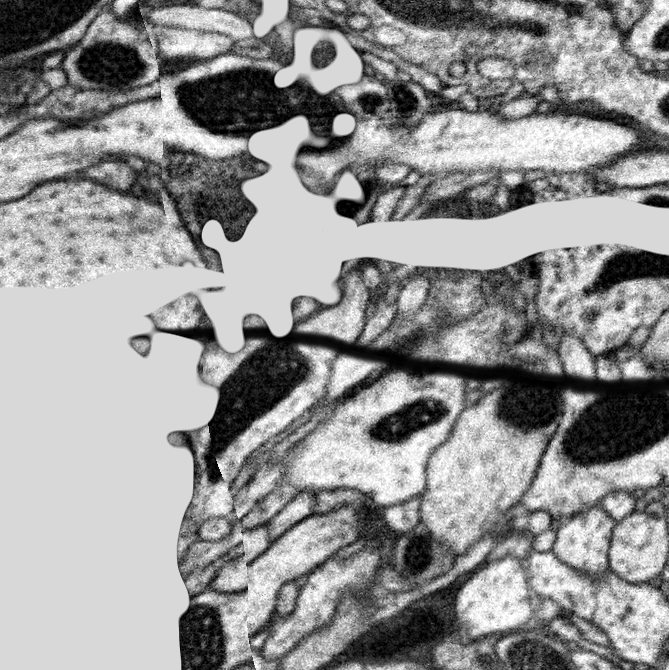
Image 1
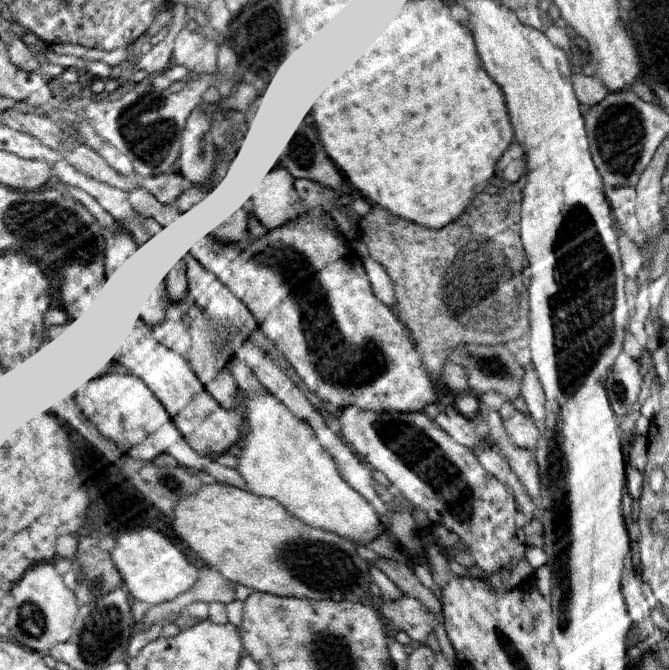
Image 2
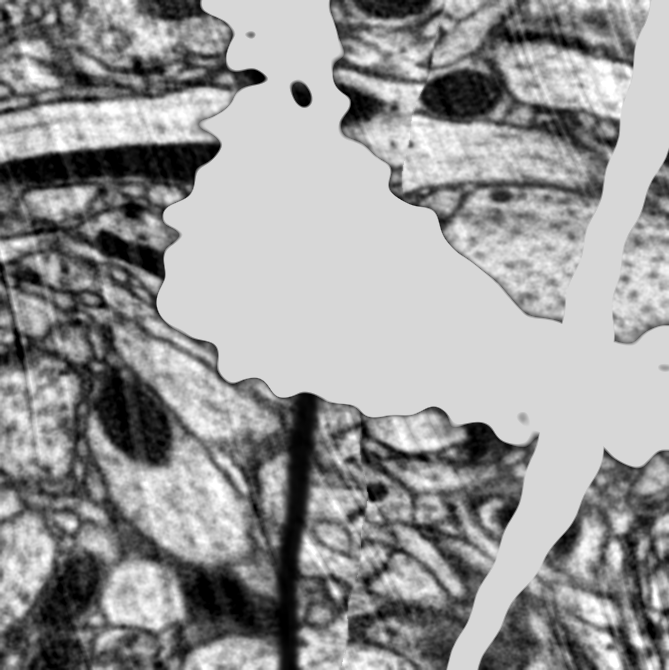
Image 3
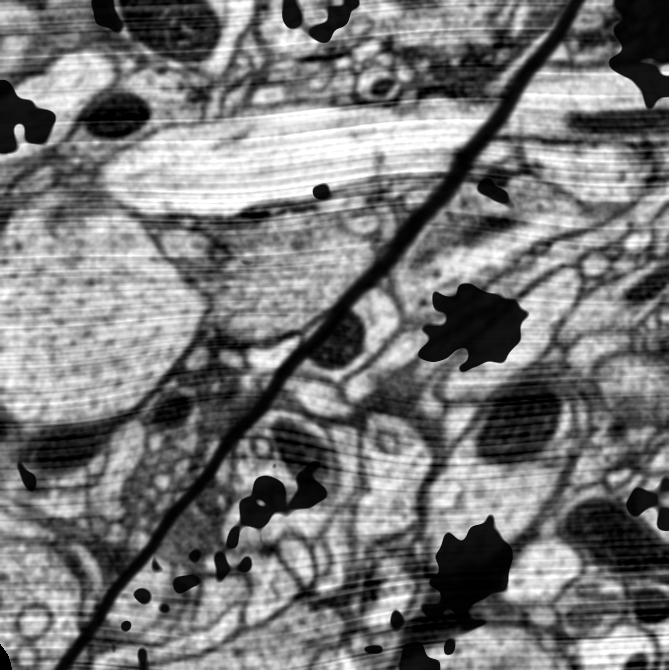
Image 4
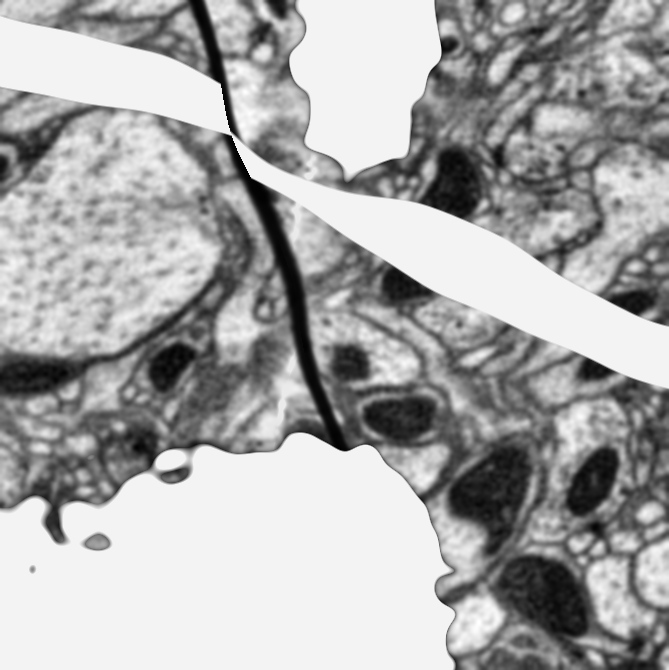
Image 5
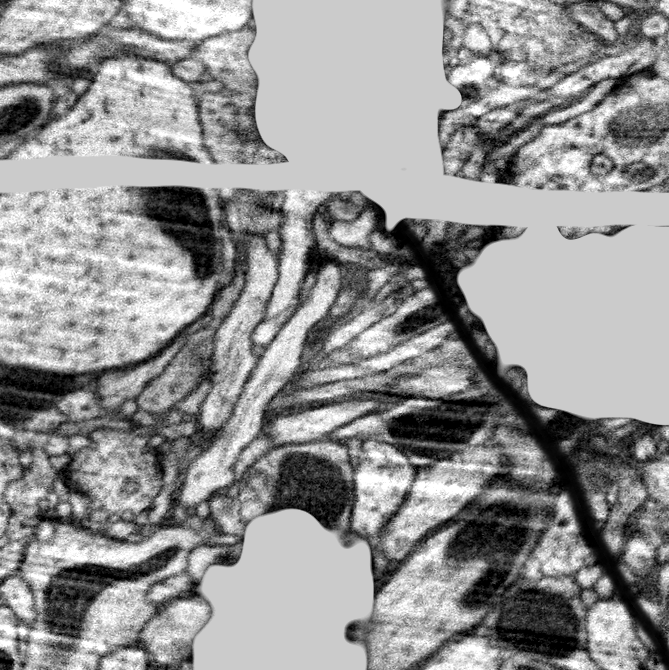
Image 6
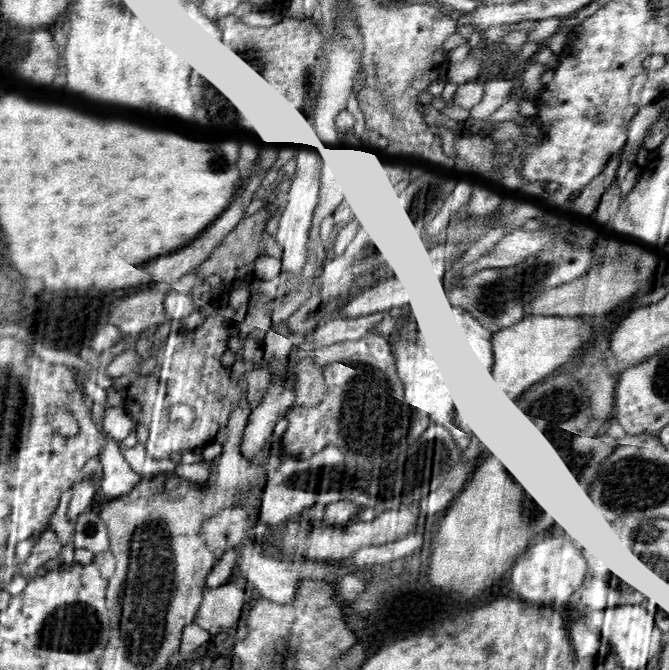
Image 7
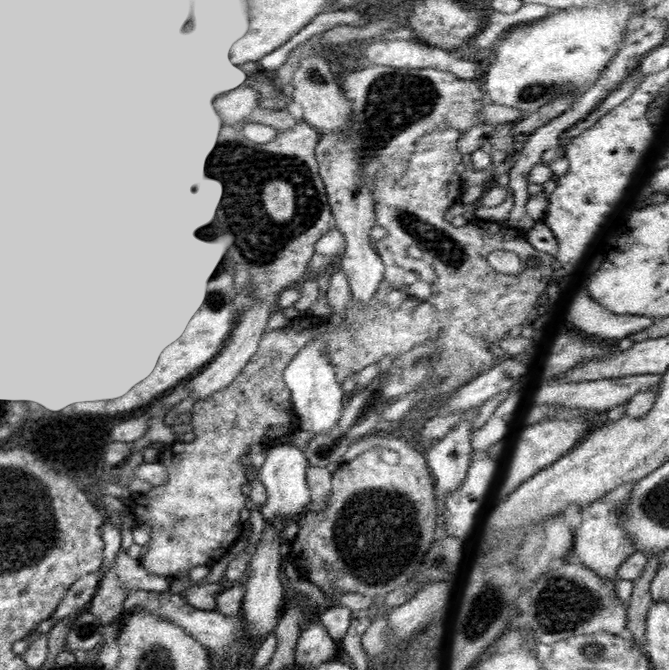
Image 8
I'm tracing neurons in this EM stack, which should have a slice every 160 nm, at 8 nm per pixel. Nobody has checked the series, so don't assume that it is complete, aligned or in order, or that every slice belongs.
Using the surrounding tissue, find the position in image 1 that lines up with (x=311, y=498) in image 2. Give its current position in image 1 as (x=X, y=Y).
(x=440, y=419)

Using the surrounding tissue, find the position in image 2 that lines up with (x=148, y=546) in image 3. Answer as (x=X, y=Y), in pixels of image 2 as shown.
(x=180, y=553)

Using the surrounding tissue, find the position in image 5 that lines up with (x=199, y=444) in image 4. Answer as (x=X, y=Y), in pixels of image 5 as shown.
(x=173, y=410)

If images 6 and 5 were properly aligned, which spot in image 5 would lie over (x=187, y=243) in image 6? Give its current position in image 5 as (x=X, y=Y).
(x=183, y=224)

